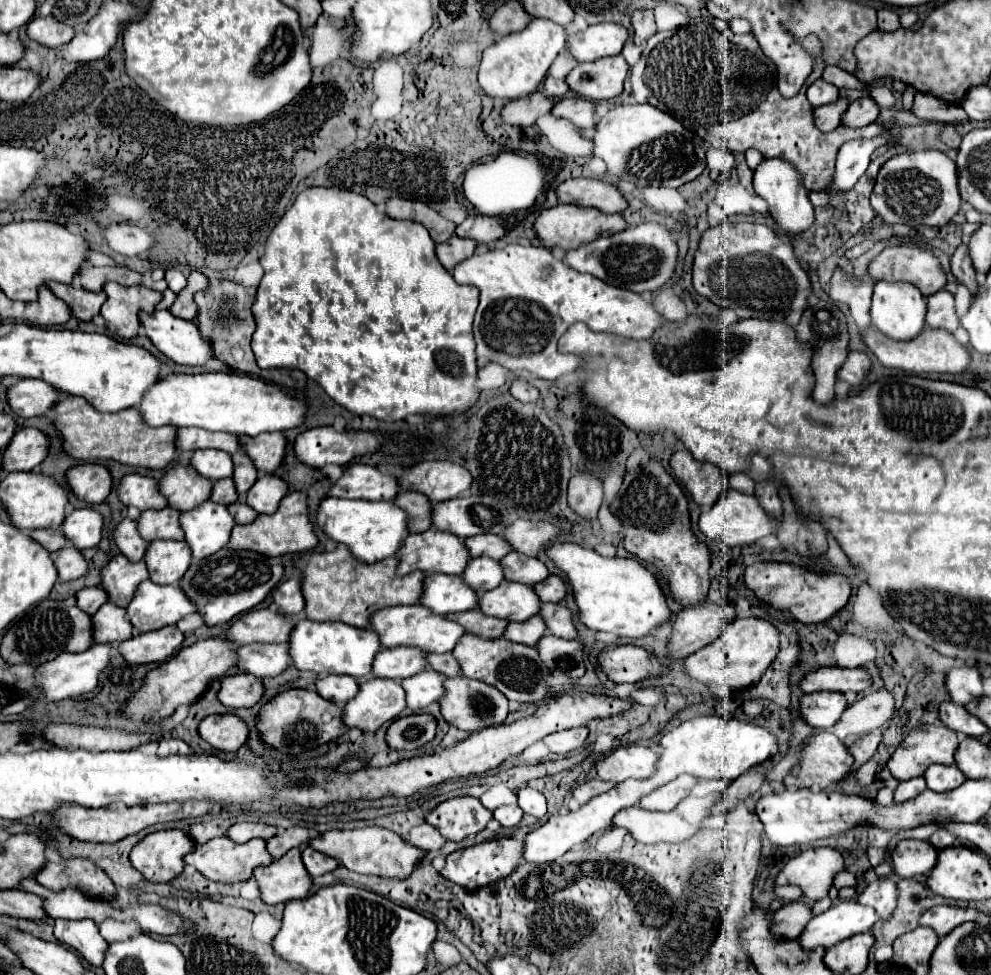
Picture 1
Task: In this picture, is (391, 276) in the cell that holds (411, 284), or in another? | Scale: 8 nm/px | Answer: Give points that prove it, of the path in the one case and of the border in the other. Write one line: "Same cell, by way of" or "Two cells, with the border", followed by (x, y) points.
Same cell, by way of (405, 270)

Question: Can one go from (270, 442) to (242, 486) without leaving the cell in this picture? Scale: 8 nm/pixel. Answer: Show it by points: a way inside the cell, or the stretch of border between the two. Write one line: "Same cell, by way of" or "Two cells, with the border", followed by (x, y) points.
Two cells, with the border (241, 449), (242, 452), (245, 453), (245, 455), (248, 455), (253, 460), (253, 465), (255, 465), (255, 467), (258, 470)

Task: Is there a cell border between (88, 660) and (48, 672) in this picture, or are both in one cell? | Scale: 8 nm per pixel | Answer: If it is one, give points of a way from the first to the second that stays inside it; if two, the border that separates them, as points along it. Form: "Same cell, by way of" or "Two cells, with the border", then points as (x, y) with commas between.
Same cell, by way of (52, 668)

